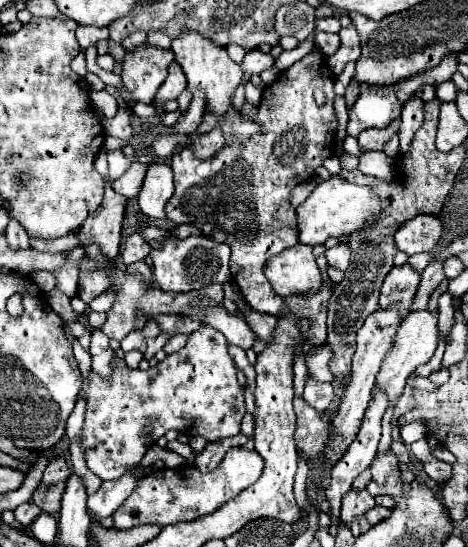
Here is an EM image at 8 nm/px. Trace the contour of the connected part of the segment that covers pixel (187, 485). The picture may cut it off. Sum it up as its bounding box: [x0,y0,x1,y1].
[114,447,262,529]

